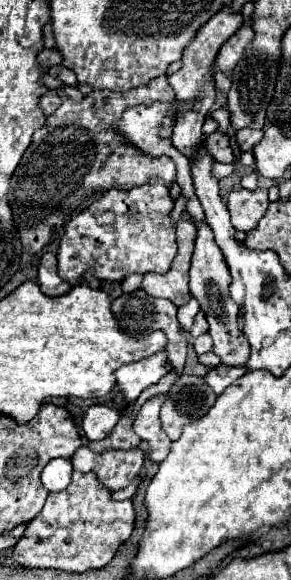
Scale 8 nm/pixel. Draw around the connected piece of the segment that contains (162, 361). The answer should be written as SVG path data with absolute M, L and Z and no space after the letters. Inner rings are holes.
M157 351L155 355L145 357L137 363L129 363L129 365L119 367L115 377L117 377L117 385L119 385L121 393L127 397L127 401L133 403L141 395L143 389L157 383L167 371L169 371L167 353Z

